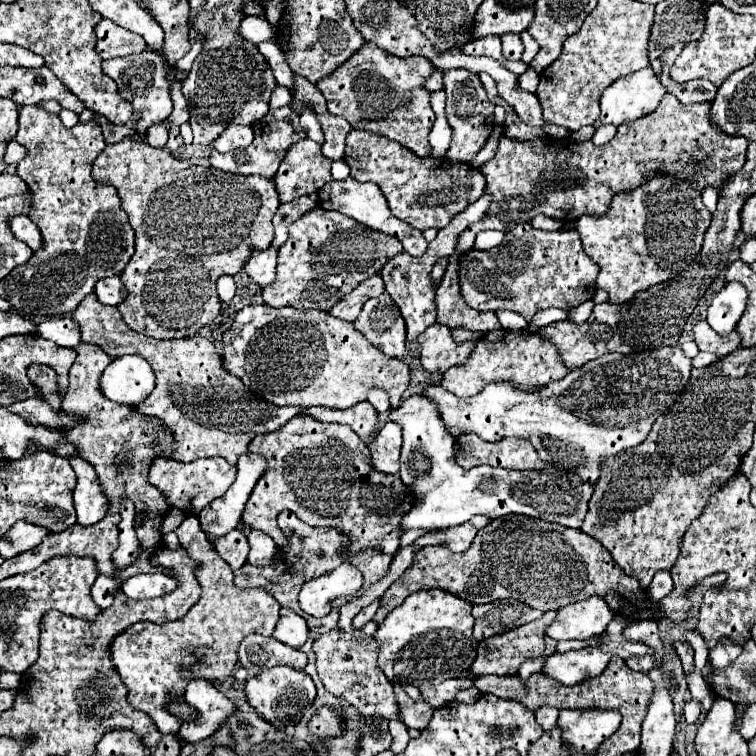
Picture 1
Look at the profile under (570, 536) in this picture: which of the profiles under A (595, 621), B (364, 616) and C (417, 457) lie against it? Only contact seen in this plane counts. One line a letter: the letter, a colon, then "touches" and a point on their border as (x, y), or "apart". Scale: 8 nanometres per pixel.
A: touches (588, 598)
B: touches (376, 610)
C: touches (538, 519)

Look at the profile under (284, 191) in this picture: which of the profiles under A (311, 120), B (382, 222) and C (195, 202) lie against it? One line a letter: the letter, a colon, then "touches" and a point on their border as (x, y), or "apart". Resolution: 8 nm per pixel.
A: touches (314, 141)
B: touches (323, 185)
C: touches (277, 190)

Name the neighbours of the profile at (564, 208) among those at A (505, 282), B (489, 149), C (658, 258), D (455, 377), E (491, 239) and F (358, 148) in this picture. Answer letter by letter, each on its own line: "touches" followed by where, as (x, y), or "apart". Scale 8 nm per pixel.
A: touches (460, 287)
B: touches (494, 154)
C: touches (638, 187)
D: touches (491, 331)
E: touches (492, 229)
F: touches (485, 179)

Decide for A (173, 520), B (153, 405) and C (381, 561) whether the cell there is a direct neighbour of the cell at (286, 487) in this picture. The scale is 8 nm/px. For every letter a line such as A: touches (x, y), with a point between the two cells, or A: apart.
A: apart
B: touches (309, 416)
C: touches (375, 548)

